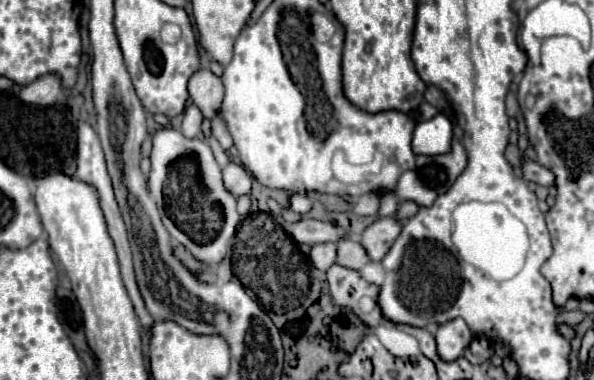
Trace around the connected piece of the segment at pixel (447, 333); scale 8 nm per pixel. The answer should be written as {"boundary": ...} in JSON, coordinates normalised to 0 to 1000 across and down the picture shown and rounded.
{"boundary":[[[766,837],[766,842],[739,858],[739,868],[732,879],[732,895],[736,895],[739,942],[749,947],[749,953],[763,953],[773,937],[779,937],[783,916],[796,895],[796,879],[793,879],[790,858],[783,853],[783,842]]]}

